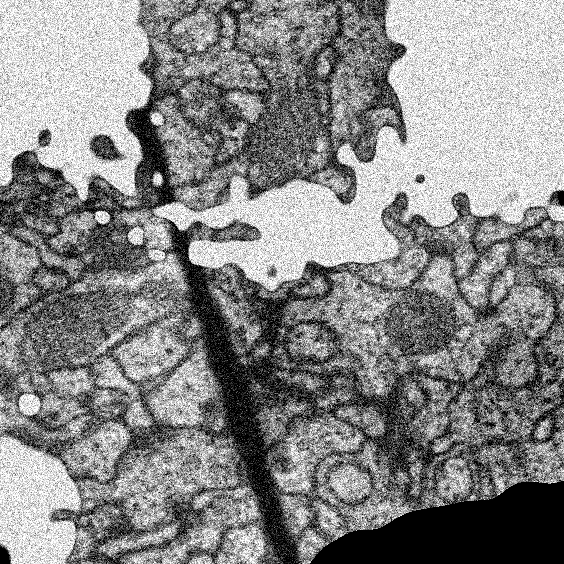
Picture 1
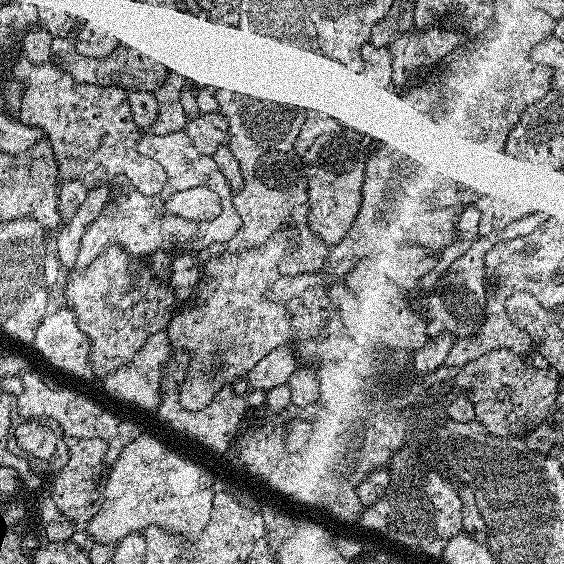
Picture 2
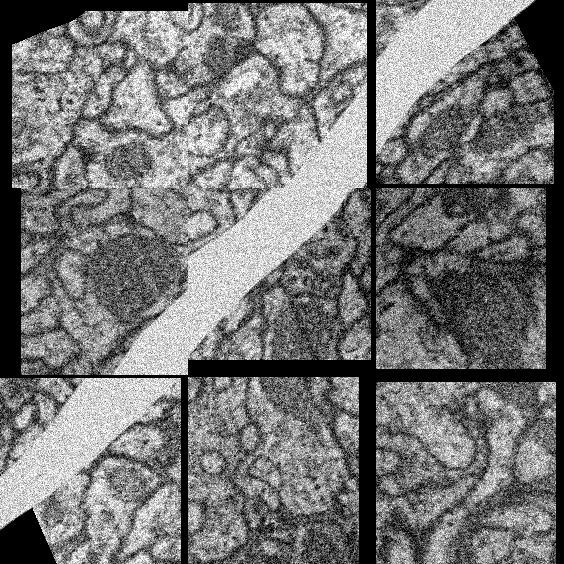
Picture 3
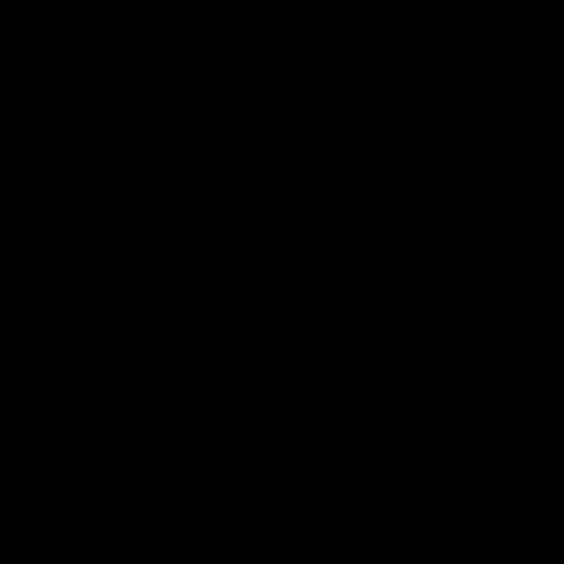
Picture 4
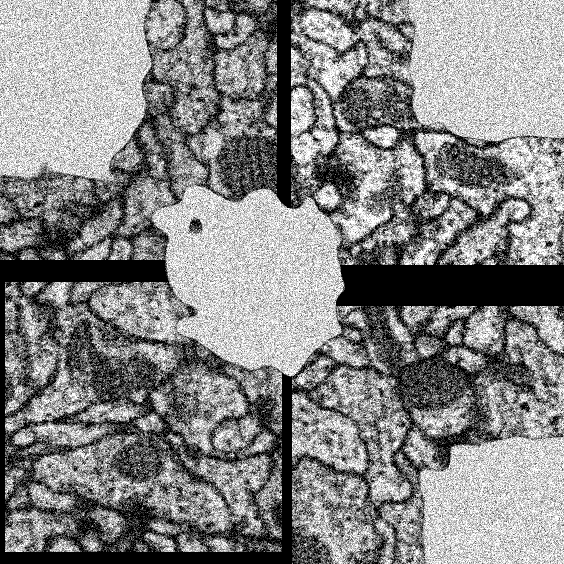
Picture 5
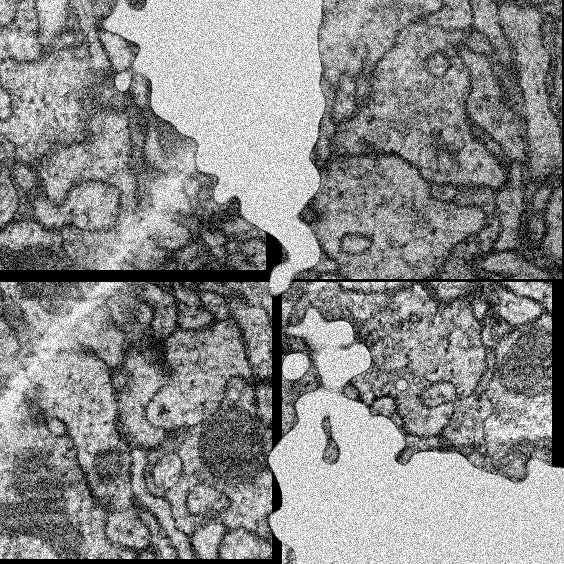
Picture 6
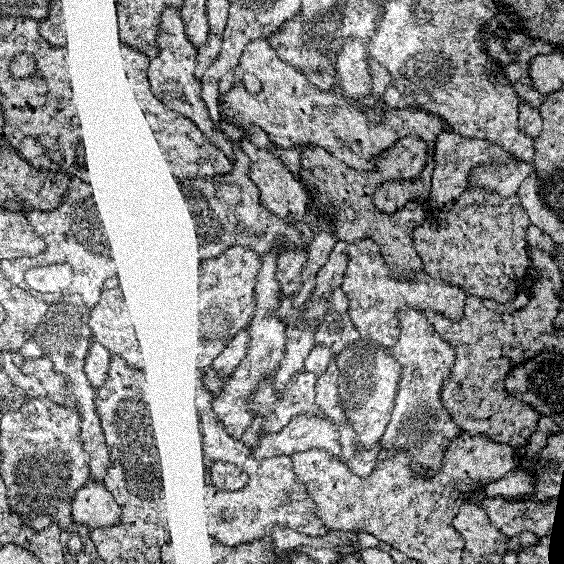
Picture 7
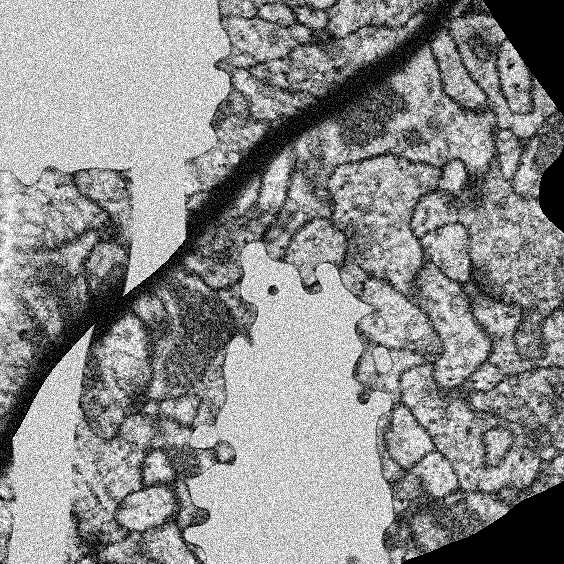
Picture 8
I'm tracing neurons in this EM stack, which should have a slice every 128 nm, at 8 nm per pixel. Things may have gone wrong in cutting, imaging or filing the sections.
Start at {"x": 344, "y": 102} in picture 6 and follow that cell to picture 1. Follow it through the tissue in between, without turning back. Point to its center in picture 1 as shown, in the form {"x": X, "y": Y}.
{"x": 64, "y": 198}

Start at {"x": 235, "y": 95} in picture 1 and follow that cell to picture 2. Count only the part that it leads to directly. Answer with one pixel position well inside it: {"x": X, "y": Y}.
{"x": 433, "y": 357}

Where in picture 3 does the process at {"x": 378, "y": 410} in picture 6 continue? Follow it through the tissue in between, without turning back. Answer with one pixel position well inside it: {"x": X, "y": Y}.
{"x": 249, "y": 439}

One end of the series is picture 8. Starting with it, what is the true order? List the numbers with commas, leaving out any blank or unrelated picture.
8, 5, 7, 2, 1, 3, 6

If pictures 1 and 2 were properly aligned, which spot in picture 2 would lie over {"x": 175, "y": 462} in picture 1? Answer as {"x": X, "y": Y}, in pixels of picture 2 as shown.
{"x": 107, "y": 138}

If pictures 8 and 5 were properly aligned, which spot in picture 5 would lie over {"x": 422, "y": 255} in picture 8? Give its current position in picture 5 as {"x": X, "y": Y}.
{"x": 136, "y": 224}

